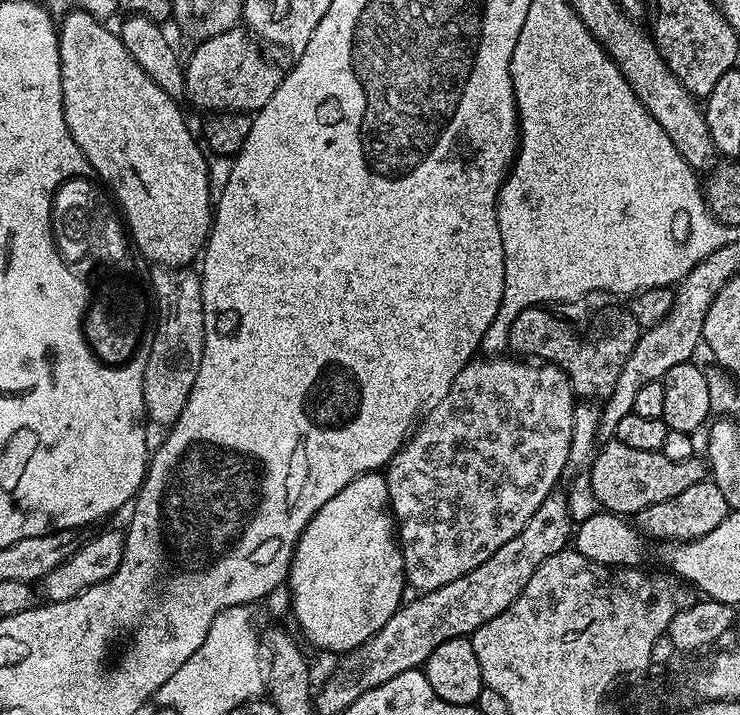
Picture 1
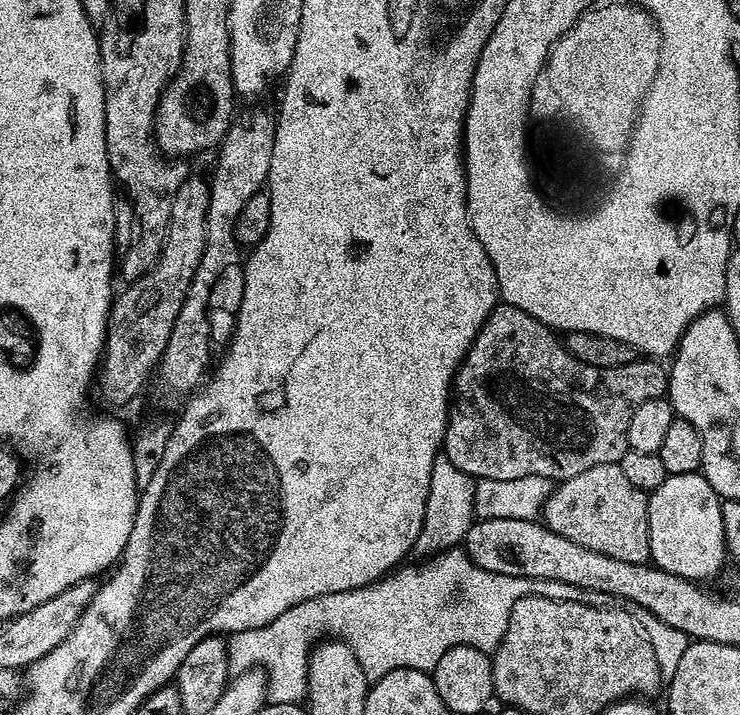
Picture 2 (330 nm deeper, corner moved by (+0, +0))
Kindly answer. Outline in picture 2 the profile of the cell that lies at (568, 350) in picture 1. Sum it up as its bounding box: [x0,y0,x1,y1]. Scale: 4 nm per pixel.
[443,303,668,482]

